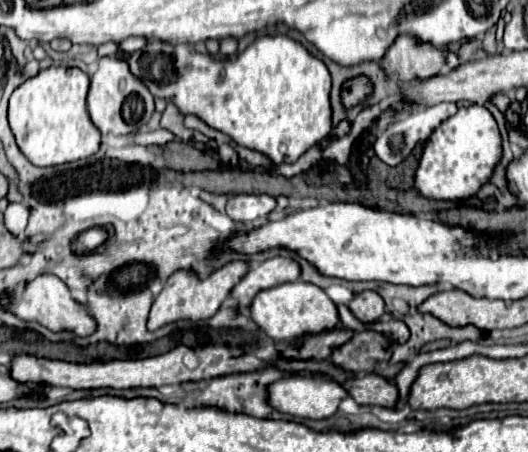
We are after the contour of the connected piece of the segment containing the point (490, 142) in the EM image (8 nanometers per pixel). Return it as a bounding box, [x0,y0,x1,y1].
[414,106,502,200]

